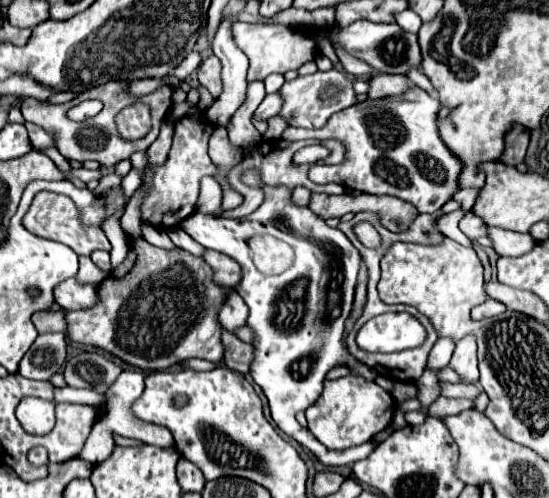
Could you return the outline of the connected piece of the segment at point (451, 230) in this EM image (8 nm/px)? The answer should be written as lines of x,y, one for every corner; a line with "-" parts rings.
457,209
457,211
453,211
453,213
447,213
447,215
437,213
435,227
437,227
445,237
455,239
457,243
463,243
463,245
467,245
467,247
473,247
473,243
471,243
471,241
459,231
459,227
457,227
457,223
459,223
461,217
463,217
463,211
461,211
461,209

